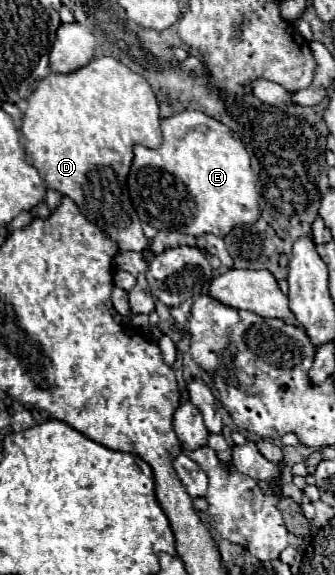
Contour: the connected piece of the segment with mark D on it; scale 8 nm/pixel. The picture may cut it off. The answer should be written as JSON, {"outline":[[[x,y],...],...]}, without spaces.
{"outline":[[[95,58],[71,74],[49,74],[29,96],[21,132],[25,136],[25,154],[29,162],[51,190],[71,198],[81,214],[97,224],[121,250],[143,252],[149,246],[139,216],[135,214],[129,196],[123,194],[133,160],[133,146],[143,144],[147,148],[159,148],[163,142],[159,130],[159,104],[143,76],[131,72],[115,58]]]}

